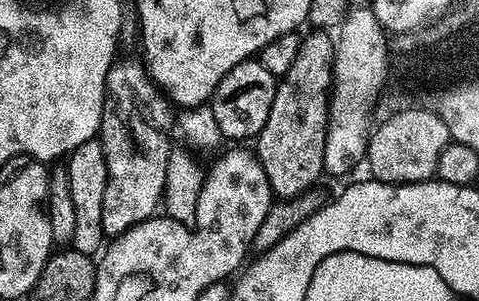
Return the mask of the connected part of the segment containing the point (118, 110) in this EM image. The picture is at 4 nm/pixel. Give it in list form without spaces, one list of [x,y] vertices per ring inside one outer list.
[[[119,67],[109,72],[107,88],[111,96],[113,93],[120,101],[109,100],[106,112],[100,116],[109,175],[102,199],[102,227],[108,235],[121,235],[148,220],[157,212],[156,204],[159,206],[165,196],[170,147],[164,141],[156,145],[156,133],[152,130],[156,117],[146,102],[136,101],[136,89],[143,85],[143,79],[136,73],[127,73]]]

